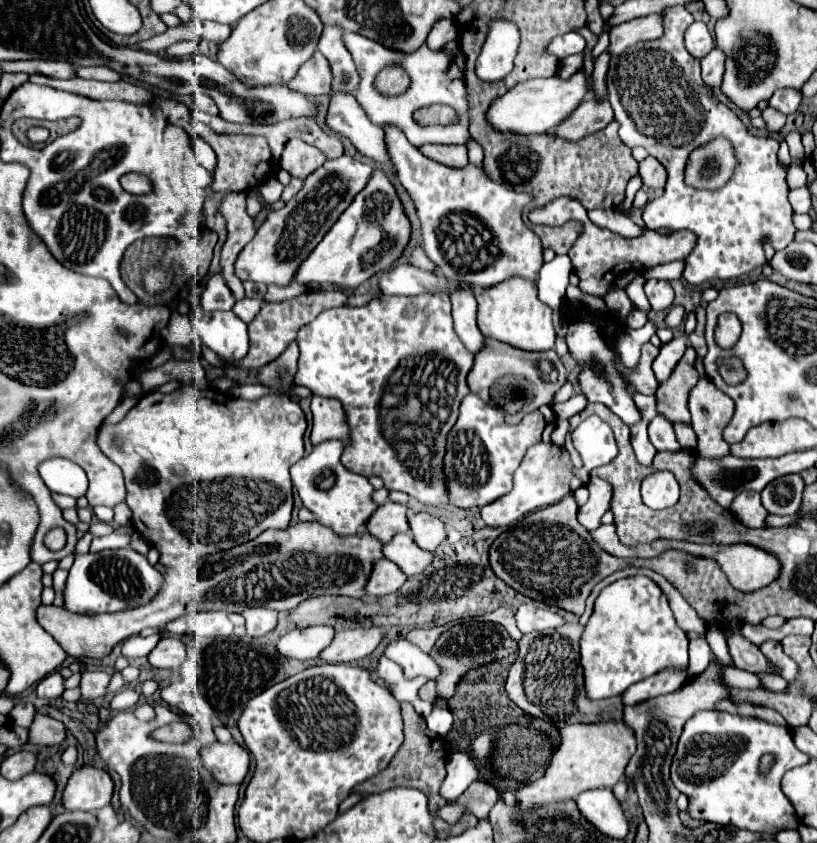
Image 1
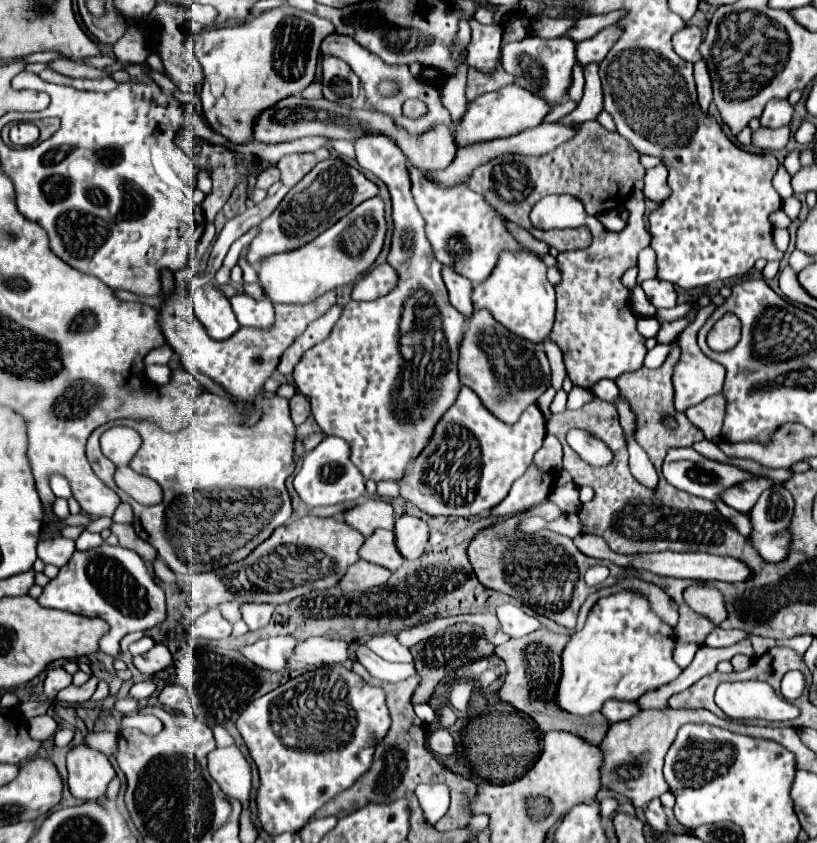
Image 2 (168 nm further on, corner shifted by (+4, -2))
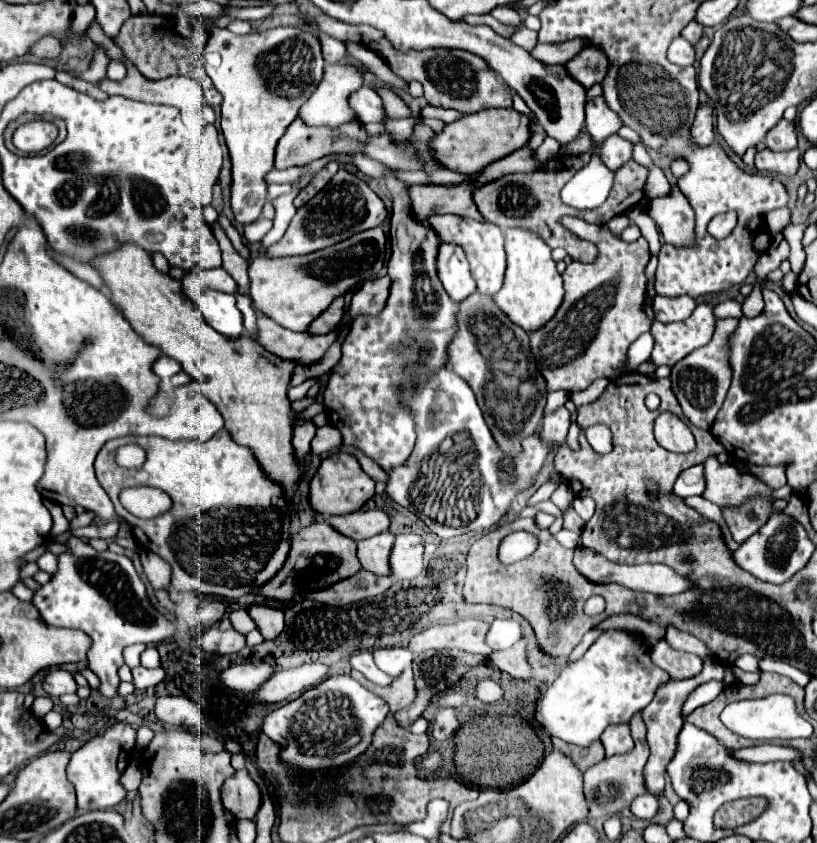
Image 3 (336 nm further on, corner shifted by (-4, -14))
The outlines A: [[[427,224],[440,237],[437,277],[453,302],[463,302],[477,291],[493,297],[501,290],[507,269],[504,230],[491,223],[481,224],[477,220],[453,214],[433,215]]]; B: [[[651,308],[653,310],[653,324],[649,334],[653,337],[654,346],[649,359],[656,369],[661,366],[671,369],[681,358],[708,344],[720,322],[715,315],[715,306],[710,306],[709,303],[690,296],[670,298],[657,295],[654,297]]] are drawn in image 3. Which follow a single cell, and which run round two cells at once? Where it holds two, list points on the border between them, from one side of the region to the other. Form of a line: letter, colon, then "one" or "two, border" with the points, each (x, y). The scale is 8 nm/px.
A: two, border (441, 241), (456, 243), (463, 250), (477, 290)
B: two, border (699, 301), (689, 316), (681, 321), (653, 321)

